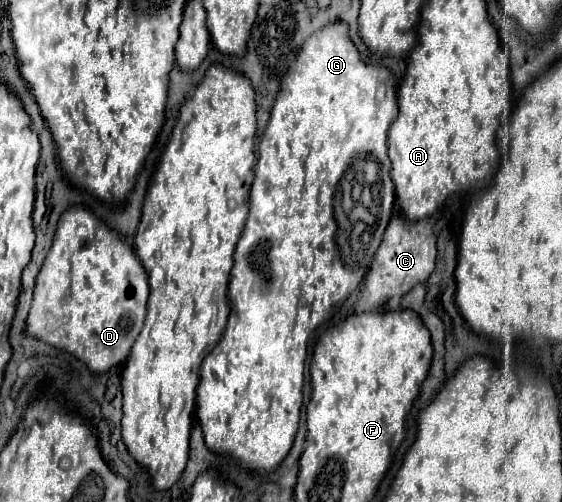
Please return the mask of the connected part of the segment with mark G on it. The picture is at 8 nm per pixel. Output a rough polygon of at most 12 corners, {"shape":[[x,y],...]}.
{"shape":[[346,23],[260,139],[210,451],[290,453],[312,331],[388,227],[398,85]]}

